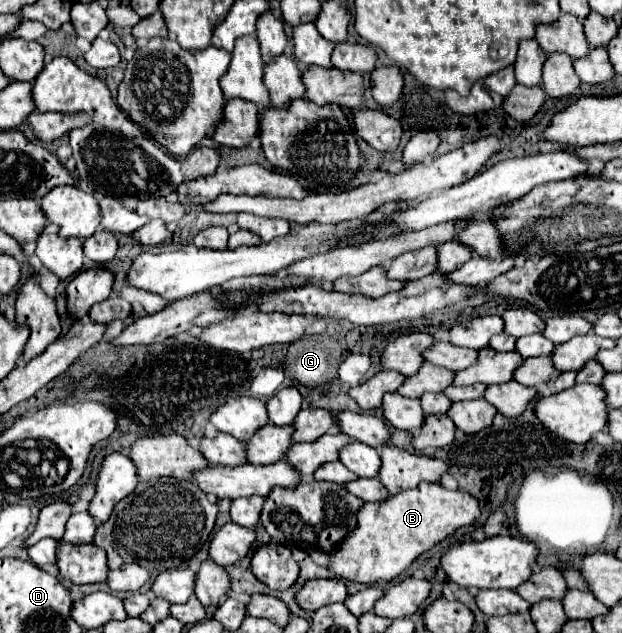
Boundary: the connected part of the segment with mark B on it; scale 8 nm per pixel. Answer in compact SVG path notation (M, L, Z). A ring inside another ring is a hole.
M419 484L417 488L399 492L395 496L391 496L385 502L367 502L361 510L359 510L359 526L343 540L341 548L337 552L331 554L331 564L329 568L345 580L355 580L359 584L385 584L395 580L397 576L401 576L423 552L431 550L433 546L437 546L439 542L443 542L445 538L453 536L455 530L463 528L463 526L471 526L477 522L477 518L481 516L479 510L479 502L477 498L473 498L471 494L457 490L445 490L439 484Z

